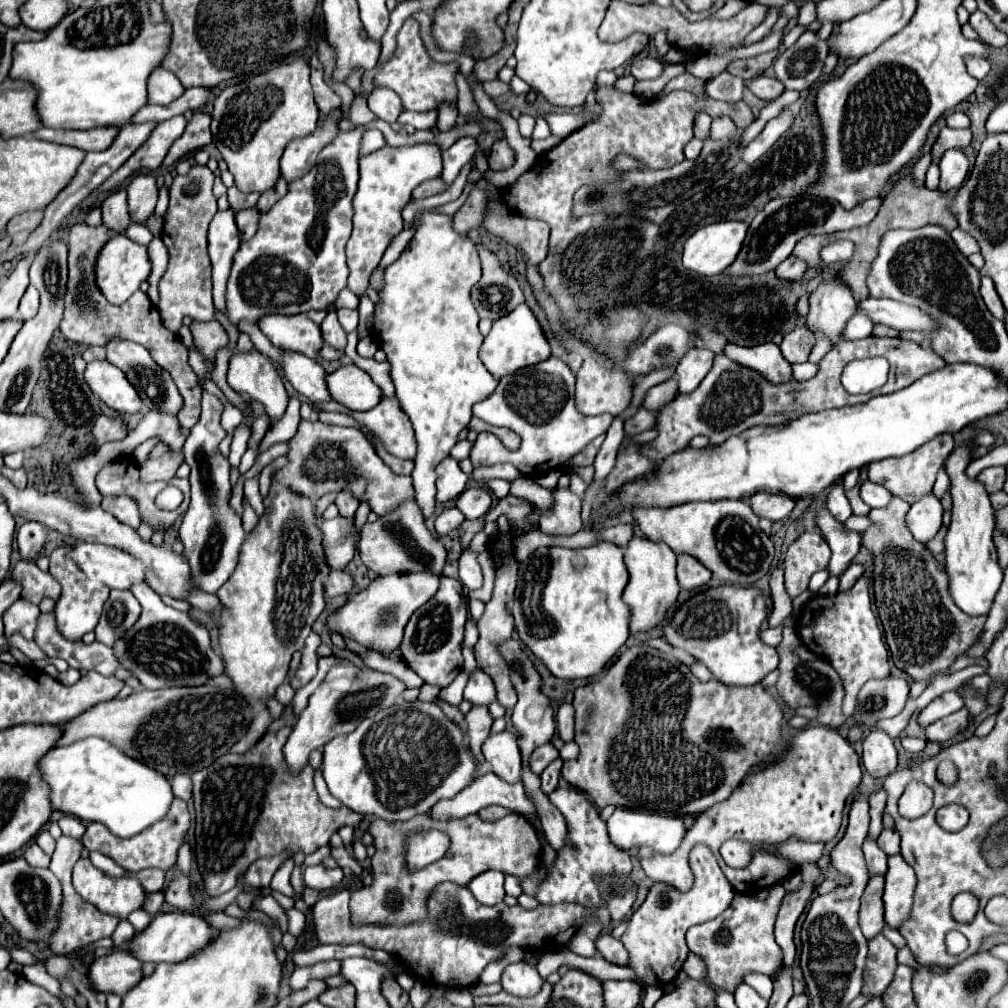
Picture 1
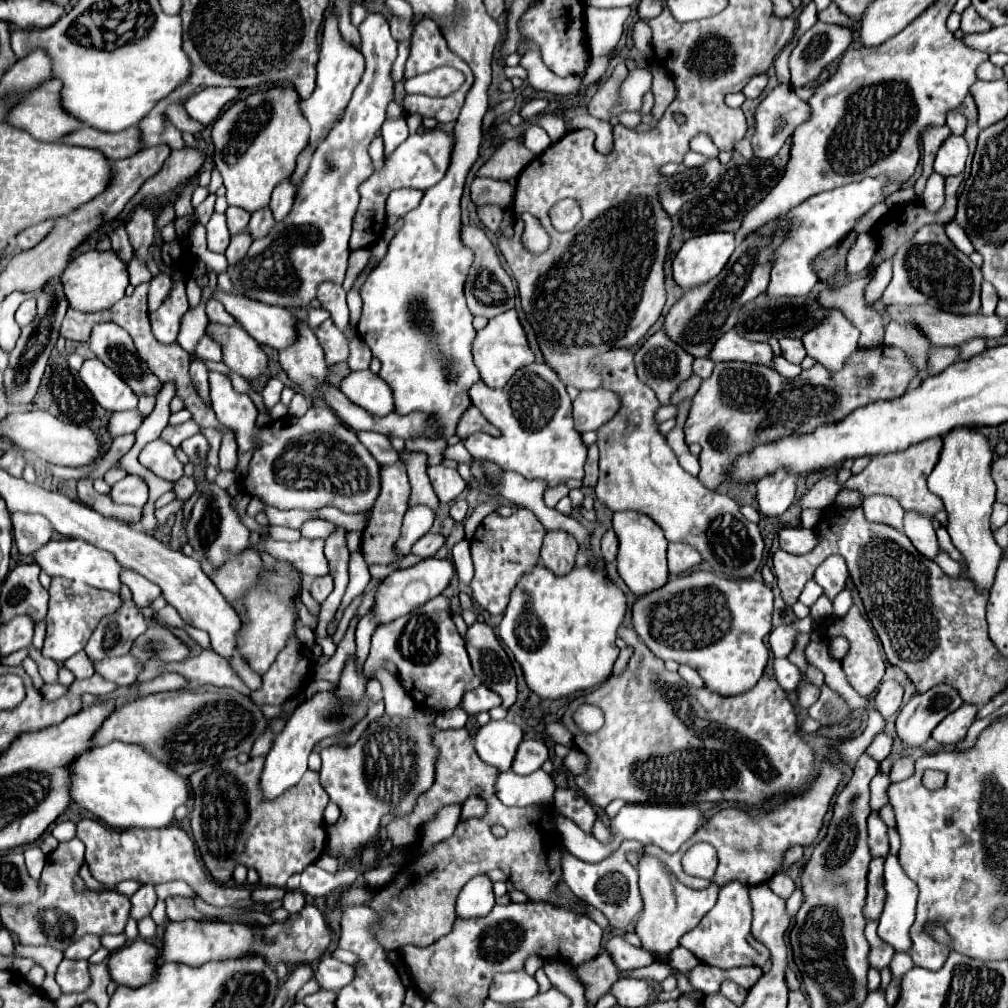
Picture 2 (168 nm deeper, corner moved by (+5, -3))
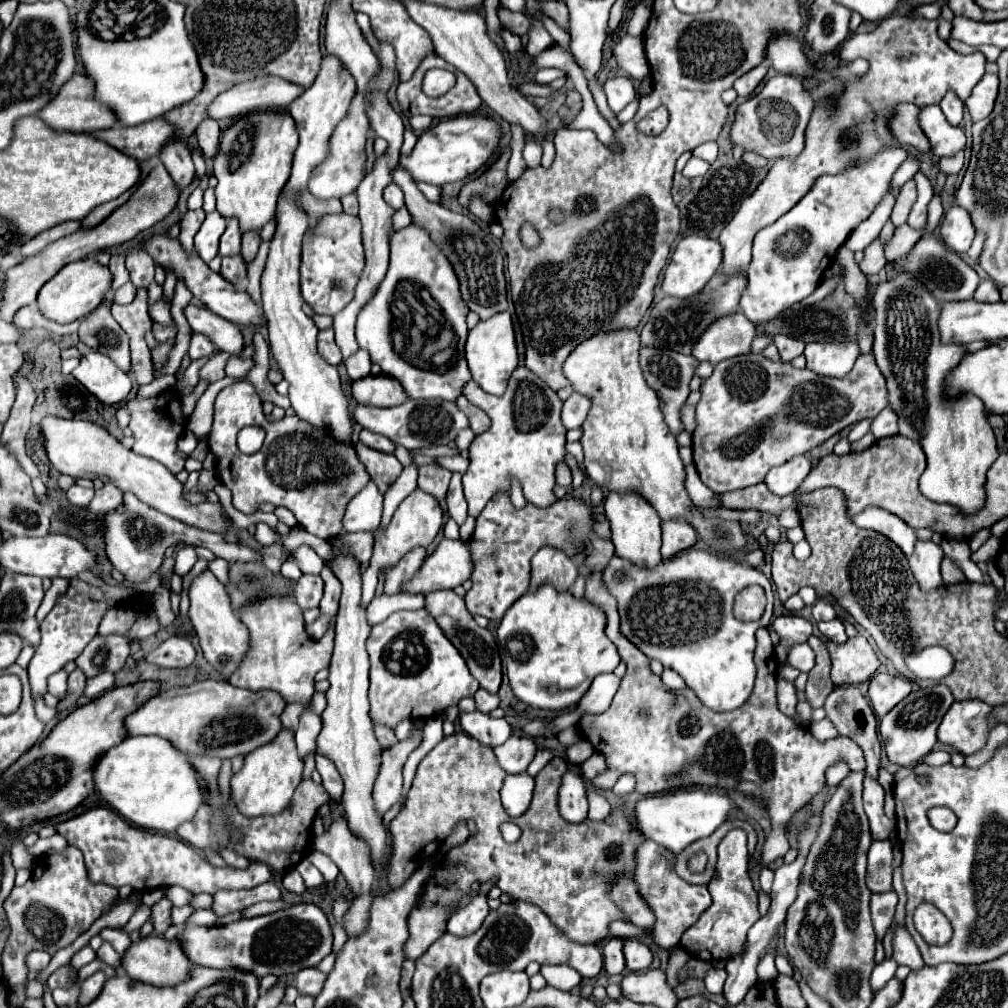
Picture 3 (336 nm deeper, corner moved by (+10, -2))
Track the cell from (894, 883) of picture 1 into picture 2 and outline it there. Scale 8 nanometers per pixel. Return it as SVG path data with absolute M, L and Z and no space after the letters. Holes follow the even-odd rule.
M888 856L884 862L886 880L886 904L880 916L878 936L894 946L896 952L908 952L912 946L908 930L916 916L916 896L918 886L906 876L898 864L898 856Z

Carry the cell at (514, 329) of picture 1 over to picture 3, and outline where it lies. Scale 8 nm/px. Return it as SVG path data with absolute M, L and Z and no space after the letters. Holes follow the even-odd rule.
M505 311L505 313L497 313L495 317L489 317L485 321L479 321L469 331L465 357L467 357L473 381L477 381L479 387L483 391L491 393L491 395L503 395L505 389L507 389L507 381L509 381L513 369L519 363L513 325L511 325L511 315Z

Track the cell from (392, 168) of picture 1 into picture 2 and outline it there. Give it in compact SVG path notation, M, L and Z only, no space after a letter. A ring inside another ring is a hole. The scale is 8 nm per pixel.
M428 130L424 134L410 134L404 144L400 144L390 156L384 158L384 164L372 172L368 180L360 184L360 206L352 222L352 236L350 236L350 250L372 248L386 228L386 198L396 188L420 188L428 190L430 186L438 184L450 164L452 152L452 136L442 130Z

